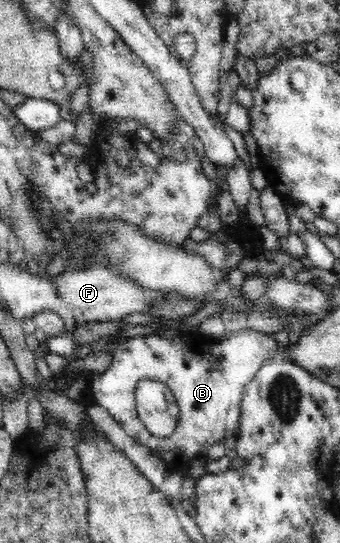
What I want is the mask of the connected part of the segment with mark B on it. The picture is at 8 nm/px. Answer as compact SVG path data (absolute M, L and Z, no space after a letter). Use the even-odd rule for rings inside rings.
M246 328L239 332L226 331L223 340L218 345L212 345L210 351L200 357L190 357L188 355L188 345L184 343L182 336L160 337L156 334L138 335L130 337L128 341L119 341L116 349L112 351L112 363L104 373L96 373L90 385L90 398L98 402L102 408L106 409L116 423L124 429L124 432L138 443L150 448L152 453L158 454L163 460L169 462L187 462L195 458L205 458L206 453L216 441L223 441L228 436L236 436L239 428L240 400L244 386L256 375L261 364L268 360L277 351L278 345L274 340L274 334L267 334ZM142 379L152 379L166 383L172 390L177 404L179 405L179 419L176 429L172 435L166 438L158 438L150 434L139 419L136 412L136 402L134 392L138 381Z

